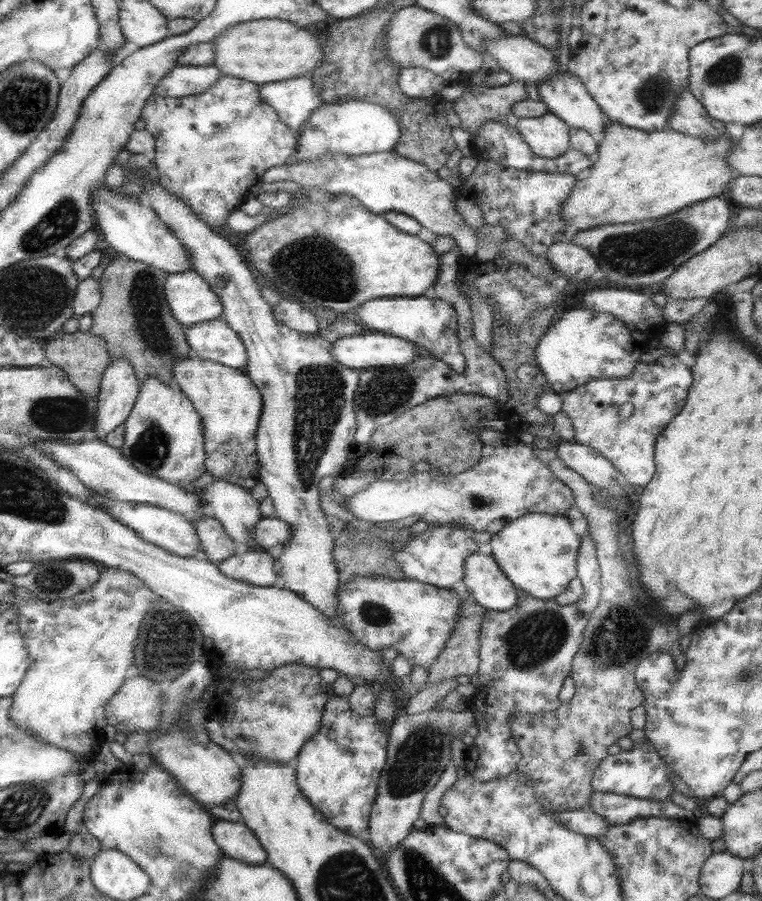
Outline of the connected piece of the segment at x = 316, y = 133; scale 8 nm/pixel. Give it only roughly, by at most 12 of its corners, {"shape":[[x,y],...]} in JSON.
{"shape":[[364,100],[323,103],[294,163],[392,151],[394,114]]}

